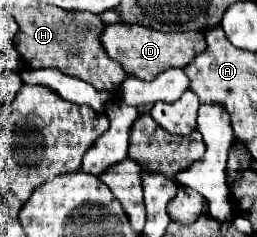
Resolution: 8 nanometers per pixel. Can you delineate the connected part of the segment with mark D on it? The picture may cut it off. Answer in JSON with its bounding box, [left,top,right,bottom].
[102,25,206,81]

